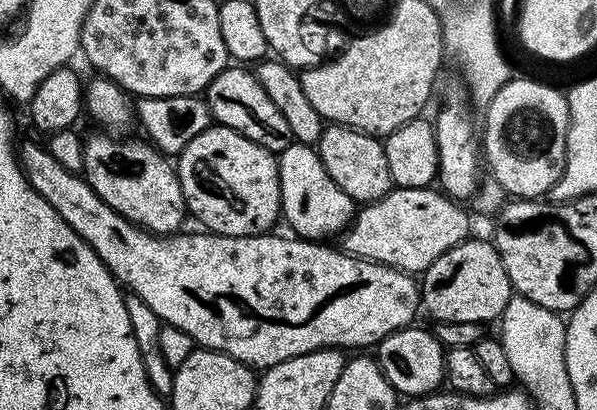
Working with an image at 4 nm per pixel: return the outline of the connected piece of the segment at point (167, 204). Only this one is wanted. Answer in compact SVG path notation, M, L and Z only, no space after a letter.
M97 134L101 135L84 140L83 149L83 174L91 189L115 213L127 217L127 221L144 231L162 237L180 232L181 222L187 219L187 208L174 164L142 138L124 143L116 134Z

